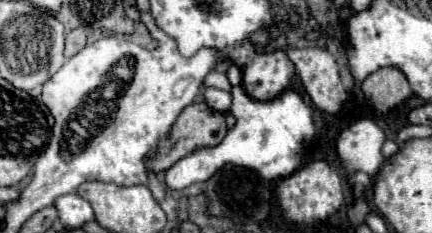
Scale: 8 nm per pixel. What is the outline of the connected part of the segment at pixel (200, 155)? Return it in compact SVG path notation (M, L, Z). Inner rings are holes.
M233 87L231 95L235 95L233 105L229 109L237 119L235 127L227 131L225 139L219 145L195 149L193 153L179 159L173 167L169 167L165 171L167 187L185 189L191 183L207 181L225 165L253 169L259 173L259 177L267 181L283 179L301 167L303 157L299 155L303 151L303 145L315 135L311 109L303 103L303 99L295 91L283 91L271 101L255 101L243 91L243 87Z

